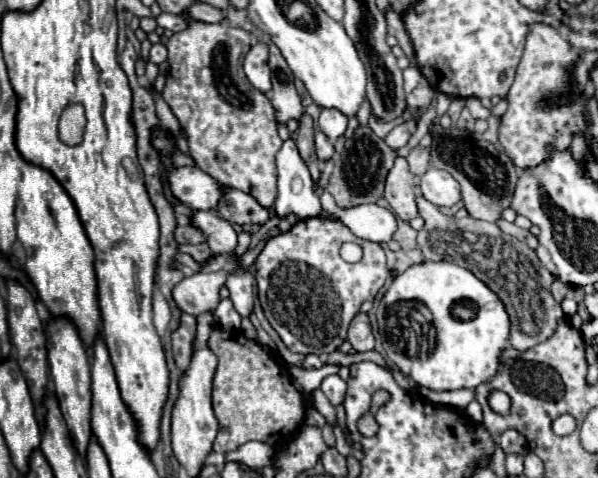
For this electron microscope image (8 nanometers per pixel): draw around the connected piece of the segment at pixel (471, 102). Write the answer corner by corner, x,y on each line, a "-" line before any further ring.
474,97
466,98
465,104
469,109
472,117
476,120
478,119
487,120
492,115
490,110
487,110
487,112
482,112
482,105
479,102
479,99
477,98

